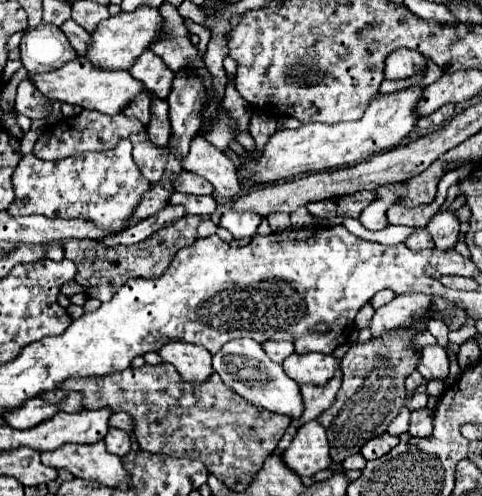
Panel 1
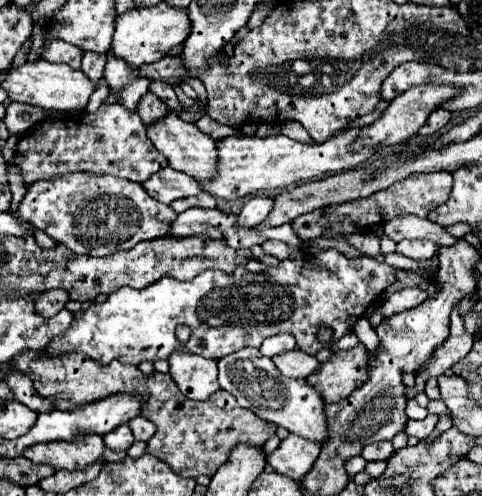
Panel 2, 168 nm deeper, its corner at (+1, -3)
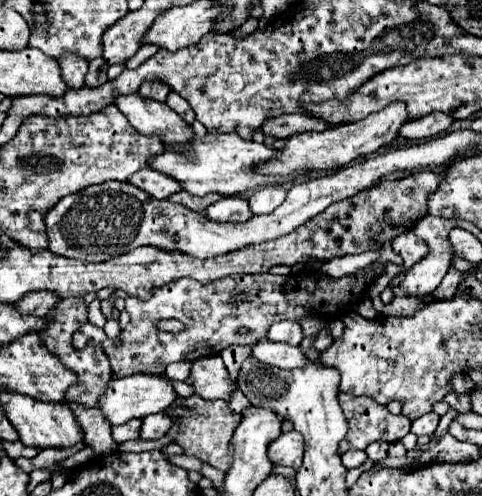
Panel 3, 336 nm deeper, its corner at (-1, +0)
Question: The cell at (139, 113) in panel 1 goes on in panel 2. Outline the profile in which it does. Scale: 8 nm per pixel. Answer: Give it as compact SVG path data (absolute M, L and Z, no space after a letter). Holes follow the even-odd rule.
M107 52L105 80L109 82L111 92L119 94L119 104L131 112L137 110L137 102L149 90L149 80L137 76L137 68L129 66L121 58L115 58L113 52Z

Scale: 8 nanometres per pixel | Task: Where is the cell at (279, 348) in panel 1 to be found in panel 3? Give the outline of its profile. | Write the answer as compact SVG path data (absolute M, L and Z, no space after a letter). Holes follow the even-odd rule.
M279 321L279 323L271 325L267 339L289 343L289 345L299 345L303 339L303 331L301 331L301 325L295 321Z

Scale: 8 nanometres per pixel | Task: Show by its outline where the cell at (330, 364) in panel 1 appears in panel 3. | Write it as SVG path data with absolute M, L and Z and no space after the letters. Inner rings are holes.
M261 339L251 347L251 355L261 363L279 367L279 369L295 369L303 367L309 359L301 351L301 347L291 347L287 343L271 343L269 339Z

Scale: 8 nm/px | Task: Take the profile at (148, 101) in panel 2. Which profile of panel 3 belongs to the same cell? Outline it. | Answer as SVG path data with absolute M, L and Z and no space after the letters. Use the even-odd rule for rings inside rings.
M147 81L141 85L139 89L139 95L145 97L145 99L153 99L153 101L165 101L167 99L167 93L171 89L165 85L165 83L159 83L159 81Z

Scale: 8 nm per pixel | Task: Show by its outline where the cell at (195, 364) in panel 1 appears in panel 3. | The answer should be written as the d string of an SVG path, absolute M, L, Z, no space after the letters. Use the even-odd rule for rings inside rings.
M219 355L193 361L191 375L189 375L187 383L193 385L195 393L203 399L225 399L225 401L229 401L231 391L235 389L233 383L229 383L229 373L227 373L225 363Z

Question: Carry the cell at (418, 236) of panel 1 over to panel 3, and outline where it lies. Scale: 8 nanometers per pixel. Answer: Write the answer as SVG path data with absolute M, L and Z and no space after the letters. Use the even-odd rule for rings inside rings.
M405 231L393 239L393 251L403 259L403 267L409 269L429 253L429 245L425 245L425 241L415 233Z

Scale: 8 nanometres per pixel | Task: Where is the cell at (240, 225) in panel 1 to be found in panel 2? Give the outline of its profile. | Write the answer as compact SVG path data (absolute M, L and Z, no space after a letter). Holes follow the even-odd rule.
M265 196L249 198L239 212L237 228L255 228L257 224L261 224L267 218L271 208L273 208L273 198L265 198Z

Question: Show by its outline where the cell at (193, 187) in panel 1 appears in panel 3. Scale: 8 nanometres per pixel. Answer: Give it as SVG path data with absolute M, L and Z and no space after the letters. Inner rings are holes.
M143 169L135 173L133 177L129 177L129 183L151 193L151 197L157 197L157 199L167 199L169 195L177 193L177 185L179 185L177 181L173 181L173 177L163 175L155 169Z

